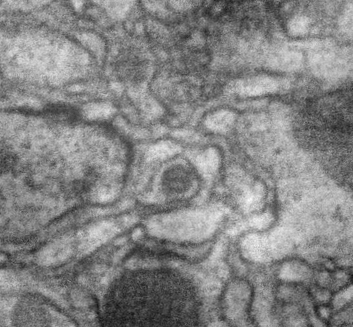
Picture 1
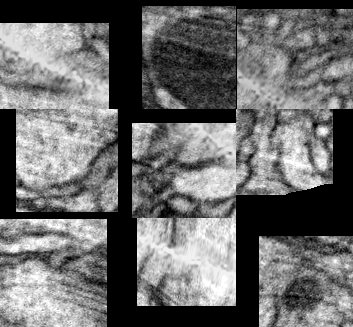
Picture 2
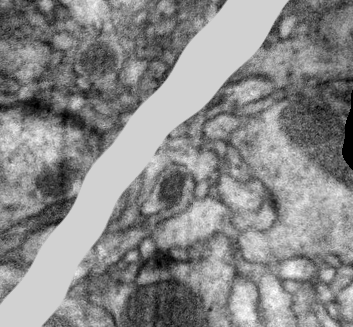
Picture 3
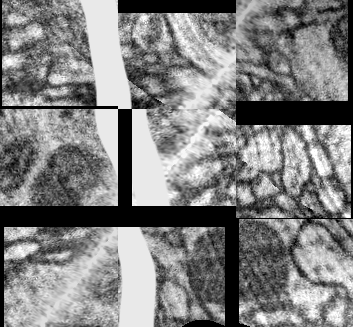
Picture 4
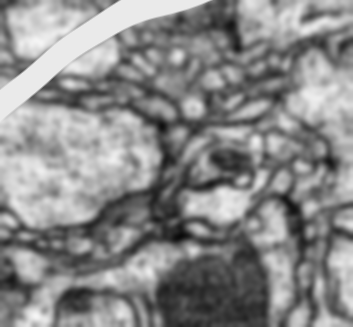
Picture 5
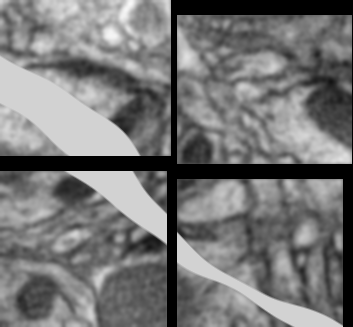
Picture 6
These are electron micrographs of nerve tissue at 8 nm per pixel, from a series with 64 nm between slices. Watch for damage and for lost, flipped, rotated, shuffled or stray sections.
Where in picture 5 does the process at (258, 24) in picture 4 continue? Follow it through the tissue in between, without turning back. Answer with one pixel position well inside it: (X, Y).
(251, 111)

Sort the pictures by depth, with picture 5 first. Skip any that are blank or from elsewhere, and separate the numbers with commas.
5, 2, 1, 3, 6, 4

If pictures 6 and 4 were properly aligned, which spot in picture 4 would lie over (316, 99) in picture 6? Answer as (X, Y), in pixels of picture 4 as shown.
(342, 23)

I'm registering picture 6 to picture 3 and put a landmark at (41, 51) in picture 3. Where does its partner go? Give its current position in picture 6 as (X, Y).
(86, 7)

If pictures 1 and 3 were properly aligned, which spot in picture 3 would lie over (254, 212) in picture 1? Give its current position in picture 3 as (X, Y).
(250, 210)

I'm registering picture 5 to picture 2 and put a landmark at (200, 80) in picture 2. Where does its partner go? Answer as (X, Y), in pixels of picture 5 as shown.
(201, 324)

